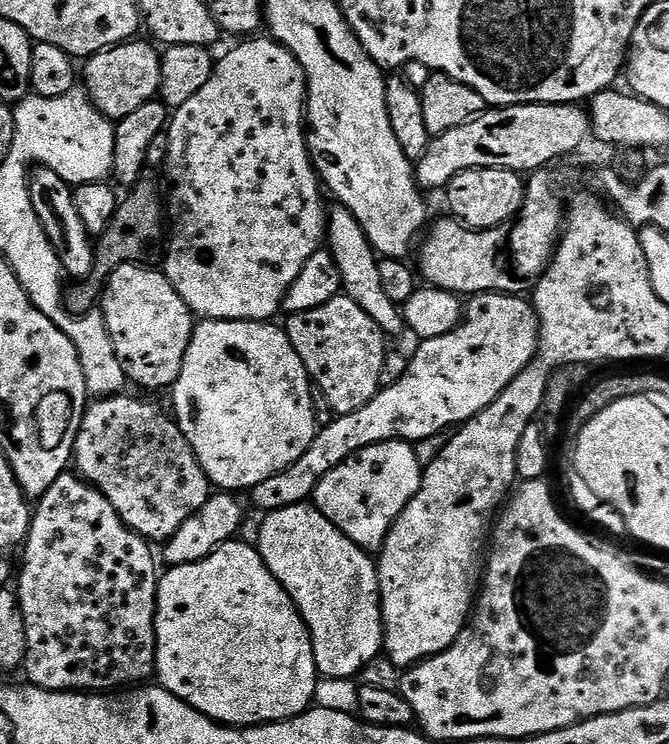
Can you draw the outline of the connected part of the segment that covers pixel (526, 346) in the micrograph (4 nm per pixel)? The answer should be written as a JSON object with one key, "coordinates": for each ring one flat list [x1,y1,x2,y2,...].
{"coordinates":[[481,292,467,301,460,323,450,334,421,340,415,346,416,353,408,356,406,374,402,374,394,386,381,388,366,406,327,421,298,462,250,489,257,513,277,512,305,503,315,493,322,477,358,450,391,440,417,442,455,430,473,420,536,359,540,320,531,299,523,295]]}

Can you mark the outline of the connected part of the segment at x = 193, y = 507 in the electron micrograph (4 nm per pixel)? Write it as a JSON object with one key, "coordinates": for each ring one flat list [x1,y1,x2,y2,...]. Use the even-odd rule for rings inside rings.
{"coordinates":[[128,395,96,398,85,408,76,439,74,468,108,499,114,510,118,510,127,528,149,542,163,542,169,540,194,513,202,510,210,495,210,481,175,419,158,405]]}

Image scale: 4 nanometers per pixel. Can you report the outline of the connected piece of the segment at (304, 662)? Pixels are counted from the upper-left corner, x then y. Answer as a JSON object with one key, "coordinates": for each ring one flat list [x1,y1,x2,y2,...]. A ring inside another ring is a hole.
{"coordinates":[[233,538,216,548,214,554,193,564,168,568,165,573,165,576,163,573,159,577,156,586,156,671,154,676,159,687,174,694,182,702,201,712,203,716,233,728,251,728,257,724,273,724,279,720,289,720,313,707,318,673,308,627,305,626,300,611,294,606,290,594,286,594,284,587,274,578,274,574,270,574,266,562,256,548,244,545,242,541]]}

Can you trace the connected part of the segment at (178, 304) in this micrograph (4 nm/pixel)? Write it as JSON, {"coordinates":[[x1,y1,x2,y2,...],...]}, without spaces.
{"coordinates":[[143,264,118,266,118,270,108,275,108,282,102,289,102,311,106,330,110,330,110,342,114,342,114,354,118,354,118,362,122,362,122,370,128,375,129,381,133,385,141,384,144,388,171,389,186,358,194,317,163,271]]}

